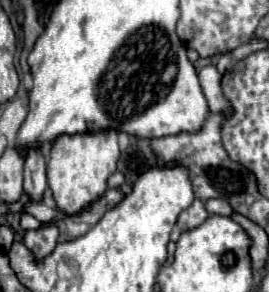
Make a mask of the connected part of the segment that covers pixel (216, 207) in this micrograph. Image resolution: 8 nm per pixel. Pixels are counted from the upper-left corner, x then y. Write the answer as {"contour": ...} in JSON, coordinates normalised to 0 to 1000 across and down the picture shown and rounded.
{"contour":[[[773,682],[766,688],[766,723],[796,736],[855,736],[862,709],[833,682]]]}

